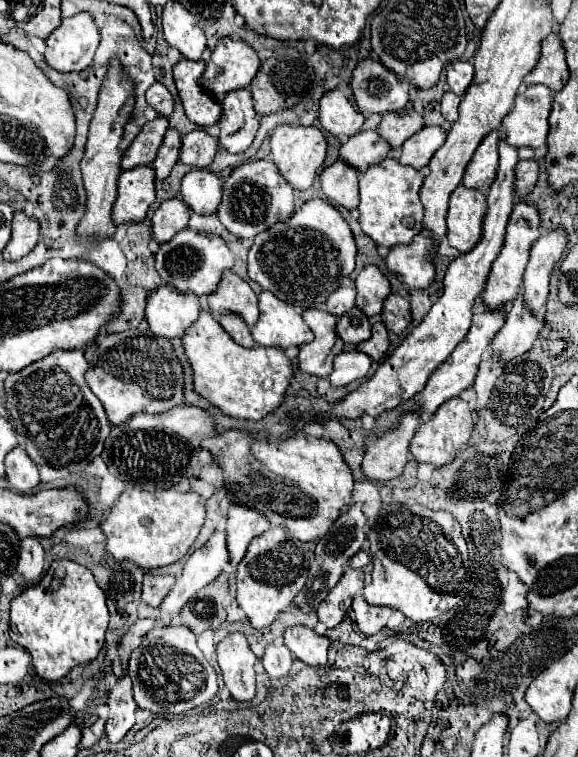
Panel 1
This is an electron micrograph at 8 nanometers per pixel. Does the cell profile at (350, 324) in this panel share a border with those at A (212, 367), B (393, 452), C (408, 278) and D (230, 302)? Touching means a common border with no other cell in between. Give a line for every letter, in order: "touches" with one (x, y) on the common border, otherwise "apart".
A: apart
B: apart
C: apart
D: apart

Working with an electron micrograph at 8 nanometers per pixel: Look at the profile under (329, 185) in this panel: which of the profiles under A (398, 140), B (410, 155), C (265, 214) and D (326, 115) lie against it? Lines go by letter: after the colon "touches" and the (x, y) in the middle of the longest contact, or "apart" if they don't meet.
A: apart
B: apart
C: apart
D: apart

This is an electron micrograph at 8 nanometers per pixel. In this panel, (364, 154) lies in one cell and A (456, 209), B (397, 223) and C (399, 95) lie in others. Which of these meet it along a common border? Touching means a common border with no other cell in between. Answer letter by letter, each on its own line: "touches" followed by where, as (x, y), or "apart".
A: apart
B: touches (372, 164)
C: apart

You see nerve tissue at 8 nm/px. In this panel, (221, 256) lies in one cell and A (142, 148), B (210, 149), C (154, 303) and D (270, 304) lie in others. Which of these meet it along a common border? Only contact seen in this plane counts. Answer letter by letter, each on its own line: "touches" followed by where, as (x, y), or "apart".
A: apart
B: apart
C: touches (180, 290)
D: apart

